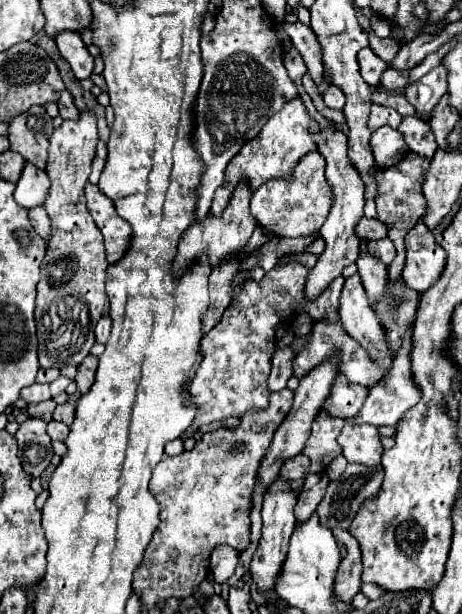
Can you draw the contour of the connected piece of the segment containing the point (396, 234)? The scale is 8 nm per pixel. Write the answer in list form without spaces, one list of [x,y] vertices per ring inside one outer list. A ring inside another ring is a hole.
[[[408,152],[404,156],[404,160],[398,162],[396,166],[376,172],[378,218],[390,228],[390,240],[394,242],[396,252],[398,252],[394,262],[388,266],[390,280],[396,280],[400,276],[400,272],[402,272],[402,266],[404,266],[404,236],[408,234],[410,228],[414,228],[414,224],[418,222],[418,218],[426,210],[426,198],[422,194],[422,184],[424,184],[424,174],[426,174],[428,168],[430,168],[428,158],[420,158],[420,156],[412,154],[412,152]]]

